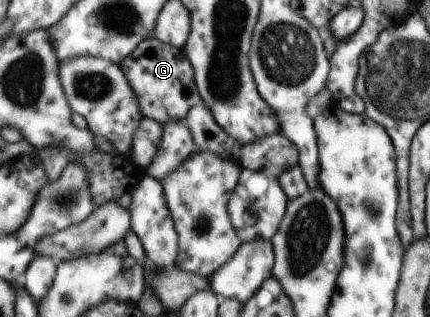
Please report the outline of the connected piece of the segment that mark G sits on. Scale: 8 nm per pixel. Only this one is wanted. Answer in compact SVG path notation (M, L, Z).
M149 37L144 39L119 67L138 97L142 116L154 119L162 126L168 121L184 121L188 109L203 103L194 80L194 69L182 48Z

